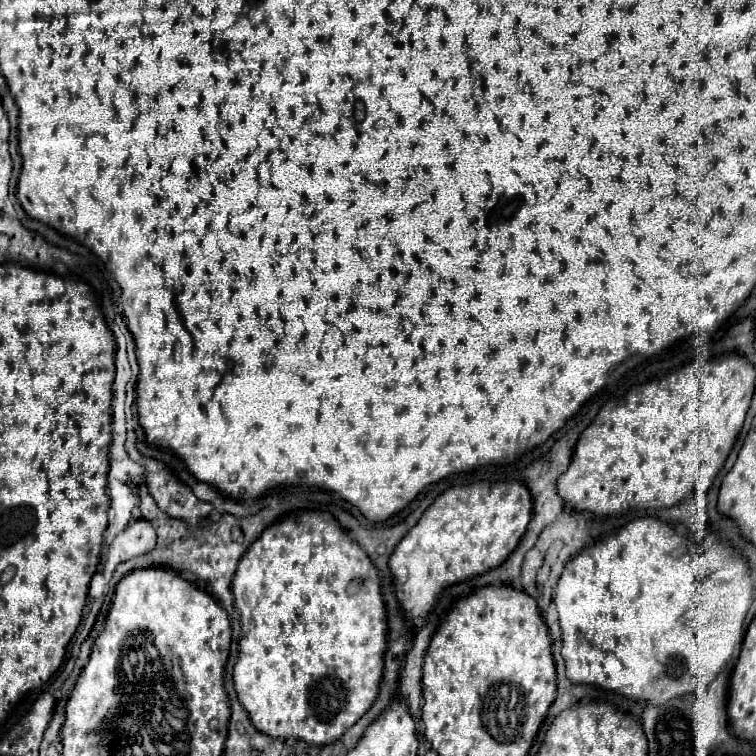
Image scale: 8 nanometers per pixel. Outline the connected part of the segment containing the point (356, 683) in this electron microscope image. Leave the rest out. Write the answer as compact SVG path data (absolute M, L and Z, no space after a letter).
M301 512L295 516L287 516L277 520L251 548L245 552L243 560L239 562L239 568L231 582L231 592L235 598L235 608L239 610L241 620L241 640L239 640L239 658L233 668L233 684L239 702L249 712L251 724L271 738L281 740L303 740L307 744L323 746L331 744L337 738L343 736L347 728L351 728L375 702L375 696L379 692L379 680L383 674L383 654L387 650L387 624L385 624L385 604L381 598L381 578L377 574L377 568L369 560L369 556L363 552L363 548L353 542L345 530L337 524L337 520L327 512Z

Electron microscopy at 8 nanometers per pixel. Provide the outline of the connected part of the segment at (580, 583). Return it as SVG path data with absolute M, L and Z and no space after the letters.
M637 518L629 524L625 524L617 534L599 540L591 546L587 546L587 552L579 552L571 564L563 570L563 576L559 578L559 584L555 588L553 604L557 606L559 612L559 626L561 626L561 654L565 658L565 668L567 668L567 678L575 684L591 684L591 686L601 686L605 690L617 692L621 696L633 698L633 700L645 700L649 704L661 706L671 698L679 698L685 694L699 694L703 692L715 678L717 674L725 668L727 660L731 658L735 646L743 640L743 622L747 616L747 610L755 598L755 582L751 580L751 572L747 568L747 562L739 558L739 554L721 544L717 532L712 531L701 544L691 542L687 536L681 536L675 532L675 526L661 522L657 518Z

